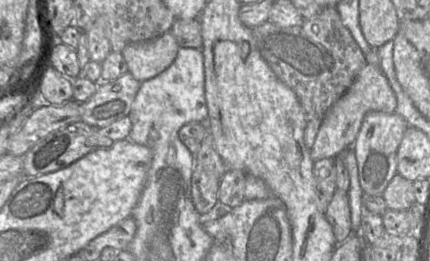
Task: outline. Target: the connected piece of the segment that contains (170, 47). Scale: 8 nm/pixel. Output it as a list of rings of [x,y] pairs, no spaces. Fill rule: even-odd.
[[[169,30],[153,40],[131,43],[121,54],[126,60],[128,72],[142,83],[166,70],[174,62],[179,48]]]

